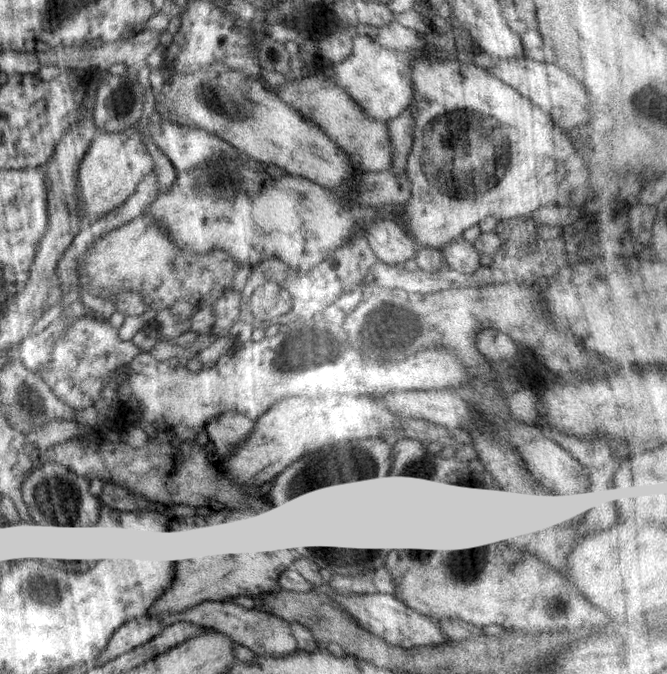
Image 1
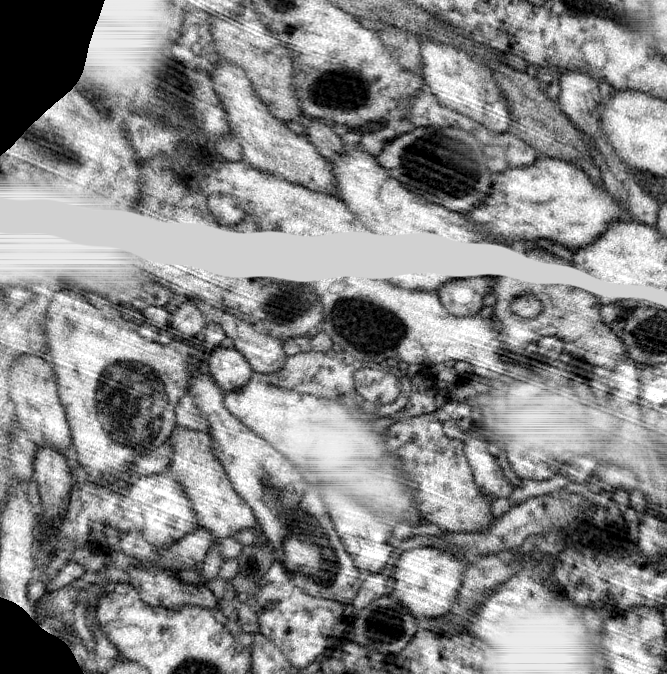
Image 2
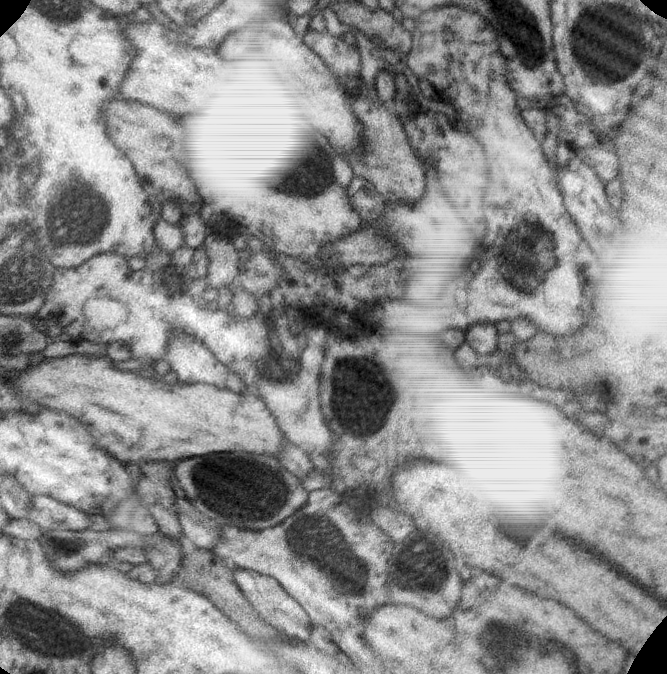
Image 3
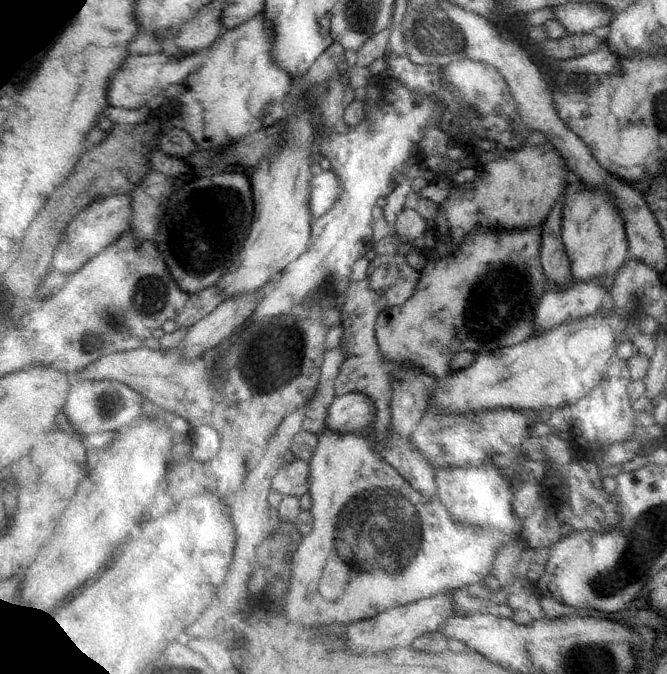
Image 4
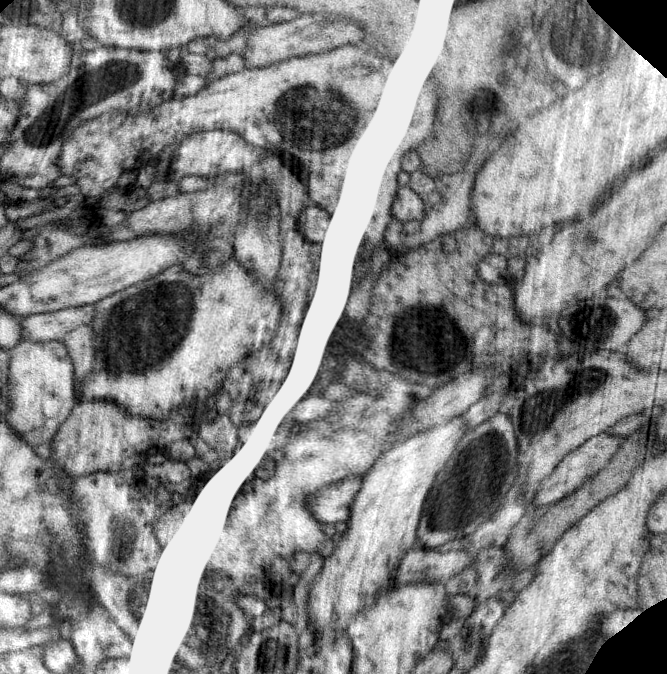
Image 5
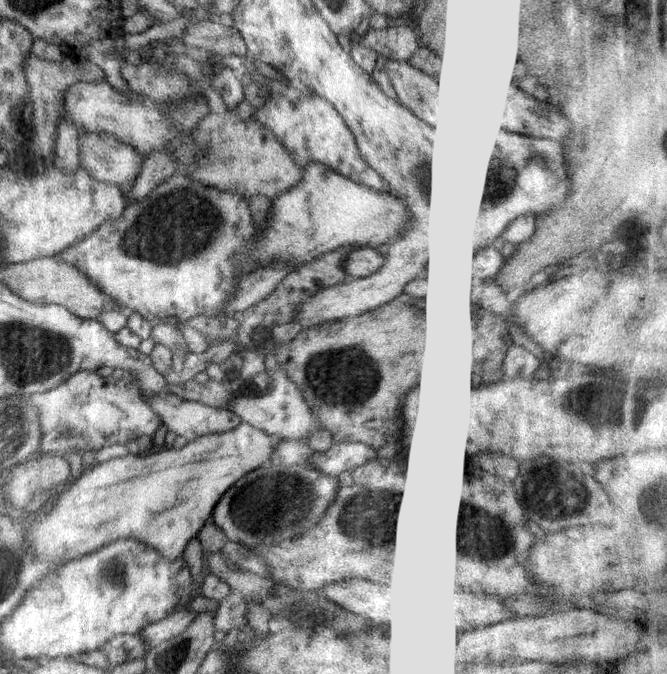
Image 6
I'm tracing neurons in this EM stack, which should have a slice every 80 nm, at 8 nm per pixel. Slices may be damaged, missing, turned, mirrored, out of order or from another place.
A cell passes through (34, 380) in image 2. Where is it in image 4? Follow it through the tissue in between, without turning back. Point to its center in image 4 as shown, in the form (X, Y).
(398, 627)

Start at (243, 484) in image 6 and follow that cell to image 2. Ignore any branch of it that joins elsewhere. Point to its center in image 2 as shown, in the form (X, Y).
(443, 165)

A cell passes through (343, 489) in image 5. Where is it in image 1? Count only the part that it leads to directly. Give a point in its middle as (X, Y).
(226, 431)

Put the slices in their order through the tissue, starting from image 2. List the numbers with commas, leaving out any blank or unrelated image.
2, 1, 4, 5, 3, 6

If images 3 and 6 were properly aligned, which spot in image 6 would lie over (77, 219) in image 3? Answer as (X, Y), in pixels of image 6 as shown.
(38, 357)

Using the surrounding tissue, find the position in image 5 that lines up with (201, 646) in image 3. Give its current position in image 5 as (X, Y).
(609, 545)

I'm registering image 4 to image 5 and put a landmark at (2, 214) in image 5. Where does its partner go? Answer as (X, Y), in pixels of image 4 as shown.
(663, 428)

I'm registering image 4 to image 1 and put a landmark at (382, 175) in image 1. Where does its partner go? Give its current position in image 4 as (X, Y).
(401, 446)

